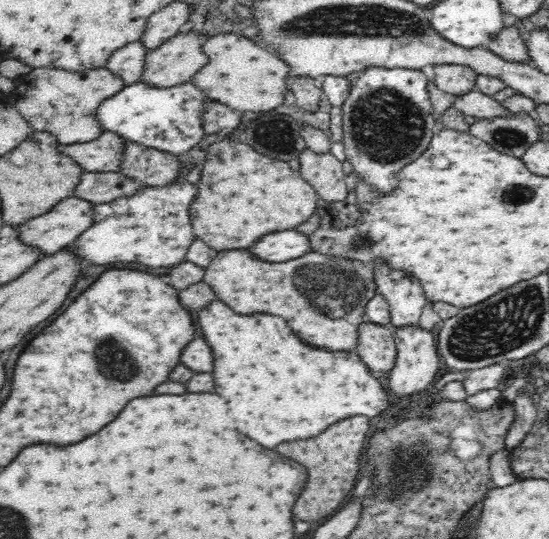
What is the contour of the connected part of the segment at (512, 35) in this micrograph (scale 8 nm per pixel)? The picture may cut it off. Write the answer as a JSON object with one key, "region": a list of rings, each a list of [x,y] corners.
{"region":[[[509,24],[489,44],[489,50],[504,60],[530,64],[530,55],[526,45],[526,37],[518,33],[514,25]]]}

